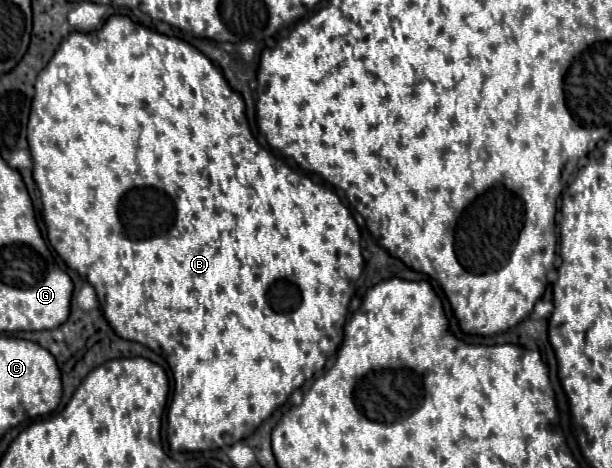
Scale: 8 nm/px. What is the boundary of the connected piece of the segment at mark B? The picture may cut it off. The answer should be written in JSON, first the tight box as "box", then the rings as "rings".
{"box":[28,16,364,452],"rings":[[[110,16],[102,28],[92,32],[72,32],[38,74],[34,88],[36,96],[28,120],[28,144],[34,160],[32,174],[42,194],[42,216],[48,228],[48,240],[62,260],[84,274],[94,286],[114,332],[120,338],[140,342],[164,354],[170,364],[174,372],[174,396],[168,410],[170,448],[194,452],[244,440],[288,400],[292,382],[294,388],[300,388],[326,366],[326,360],[334,356],[342,342],[354,282],[360,278],[364,266],[360,230],[352,212],[332,188],[292,170],[282,158],[256,142],[246,122],[242,96],[228,86],[222,70],[208,56],[192,44],[144,28],[128,16]]]}

